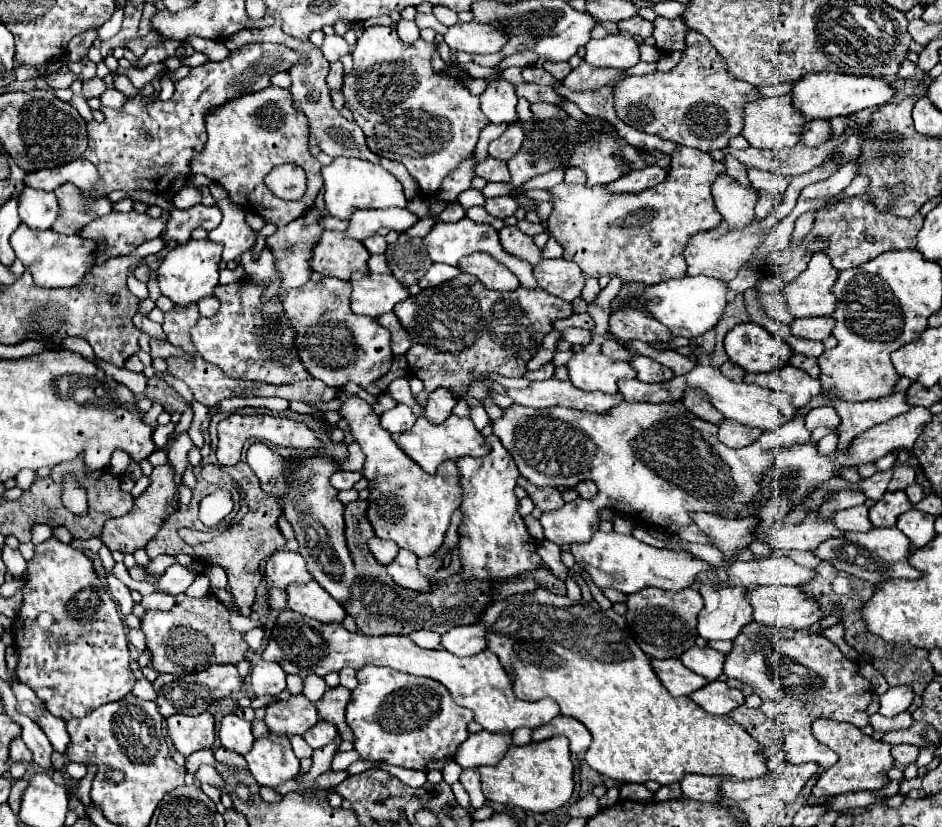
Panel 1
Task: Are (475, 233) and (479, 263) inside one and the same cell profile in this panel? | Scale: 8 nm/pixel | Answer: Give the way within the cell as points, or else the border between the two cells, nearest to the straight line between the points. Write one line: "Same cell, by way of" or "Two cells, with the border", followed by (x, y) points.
Two cells, with the border (457, 266), (458, 262), (467, 255), (488, 253), (498, 262), (507, 266), (518, 277), (521, 285)

